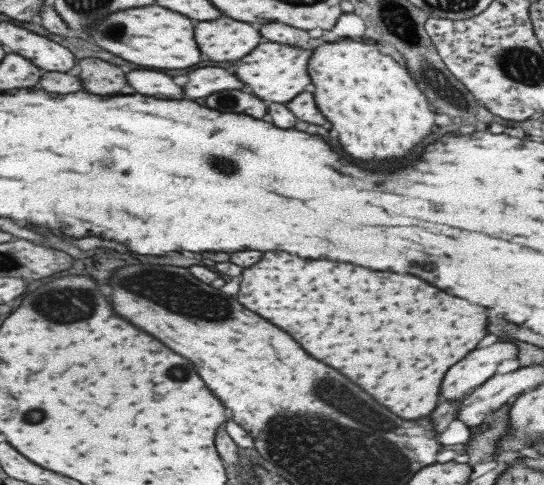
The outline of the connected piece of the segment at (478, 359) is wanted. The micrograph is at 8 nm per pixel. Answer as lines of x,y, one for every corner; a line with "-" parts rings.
501,340
487,348
471,350
461,362
453,364
443,376
443,382
439,388
439,400
463,398
465,392
470,392
491,378
499,362
516,356
517,346

